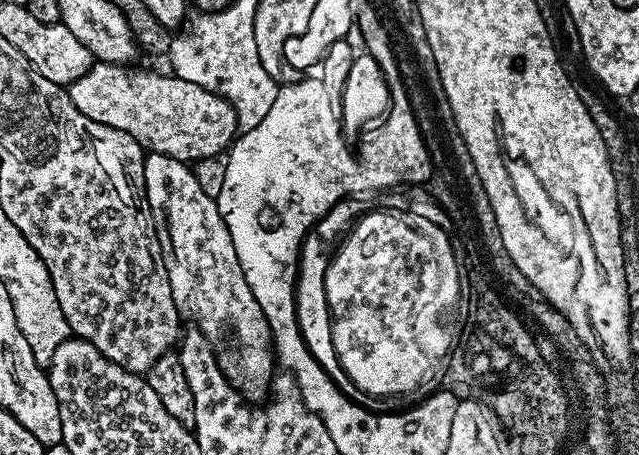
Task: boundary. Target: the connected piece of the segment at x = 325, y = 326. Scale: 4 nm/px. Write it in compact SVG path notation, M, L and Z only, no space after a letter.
M349 199L340 200L321 219L306 236L306 256L302 256L302 262L292 270L292 319L295 320L296 334L299 335L319 365L326 370L327 374L344 393L355 395L356 387L348 380L348 375L340 368L337 351L334 350L332 340L332 315L330 314L330 301L328 292L332 275L330 270L338 259L334 250L343 239L348 225L357 217Z

